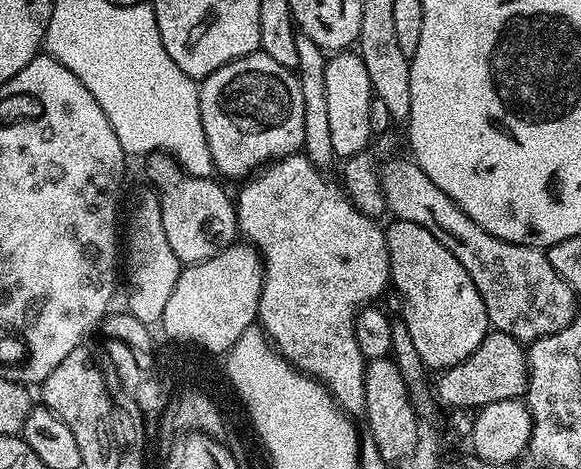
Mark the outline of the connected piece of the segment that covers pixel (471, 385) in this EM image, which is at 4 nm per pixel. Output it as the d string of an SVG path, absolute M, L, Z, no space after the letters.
M495 330L489 331L488 335L482 338L482 342L478 346L478 350L474 350L474 354L470 354L470 358L466 358L460 364L455 364L453 368L443 369L439 373L440 376L434 380L434 396L437 401L442 405L445 404L445 409L451 410L453 408L471 408L473 410L479 410L486 407L490 402L502 402L503 400L519 400L528 391L528 354L525 345L513 338L510 334L505 332L497 332Z

